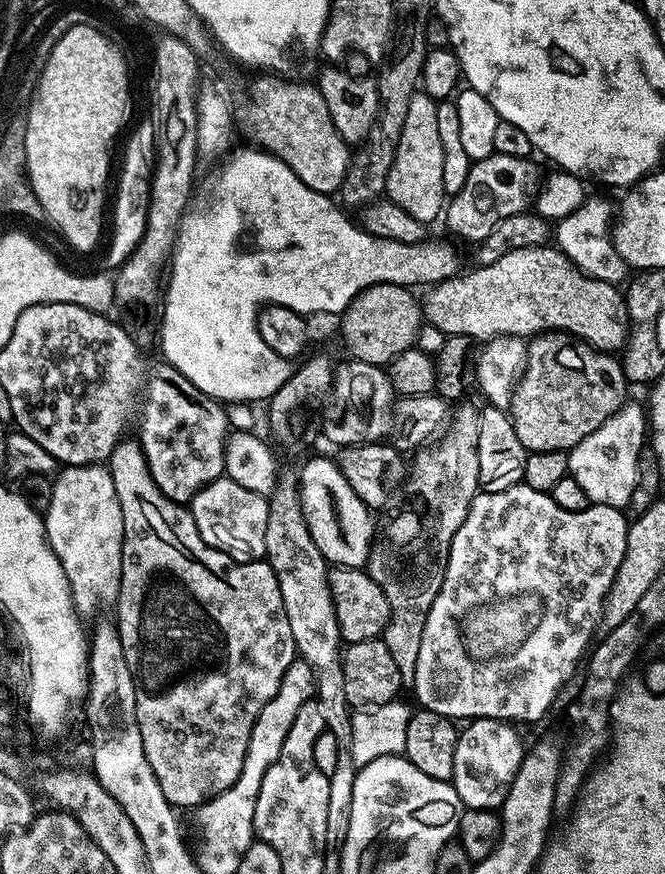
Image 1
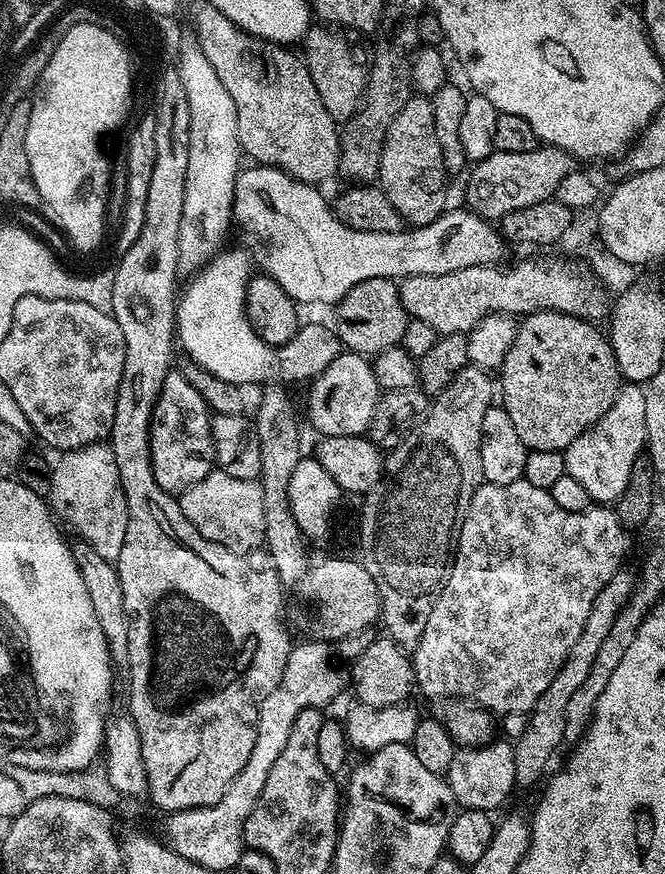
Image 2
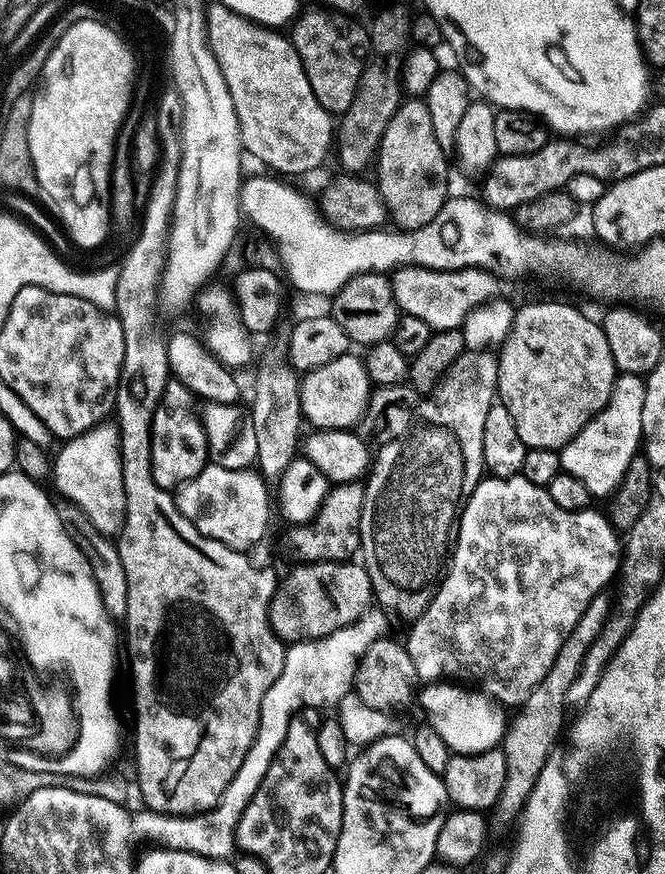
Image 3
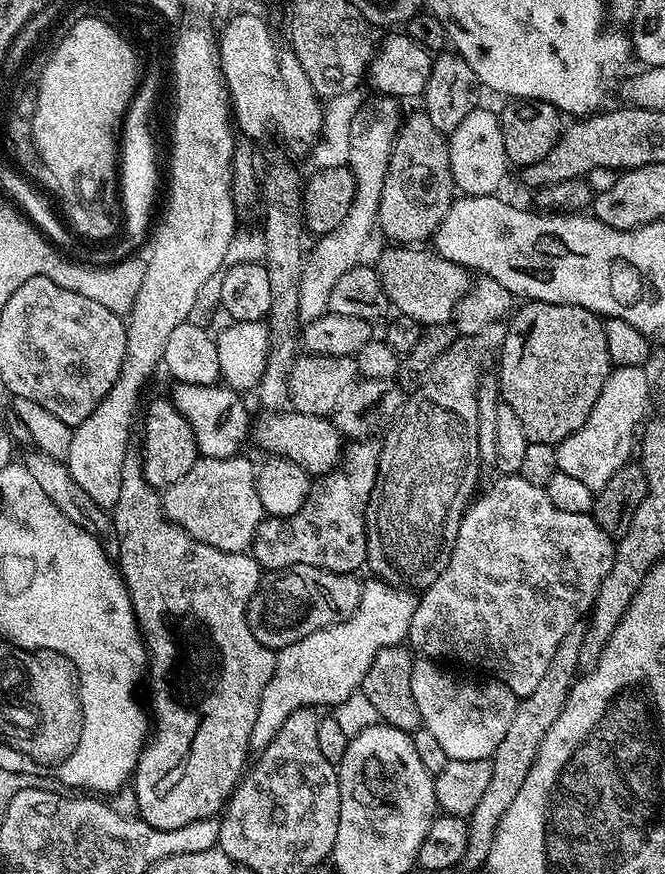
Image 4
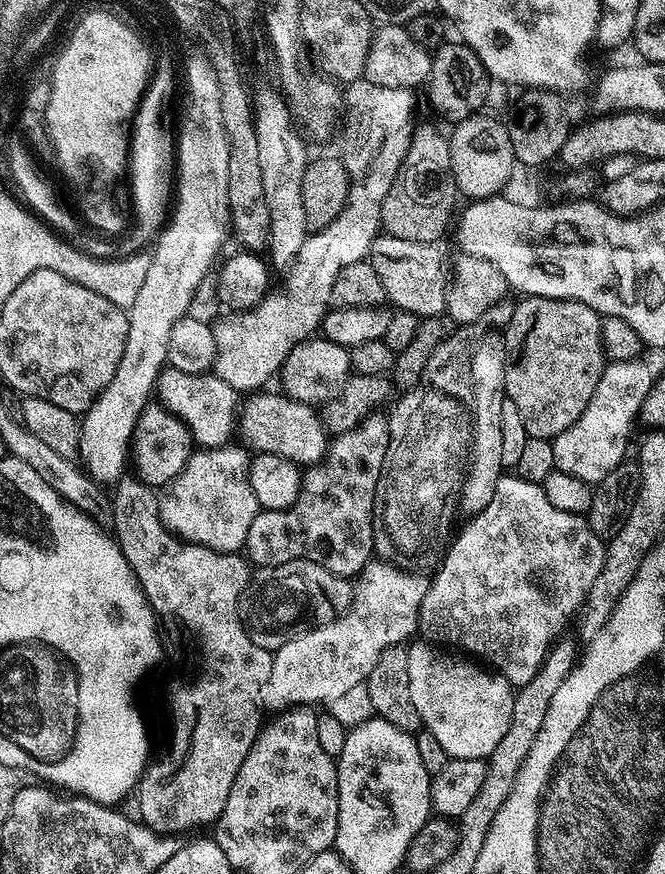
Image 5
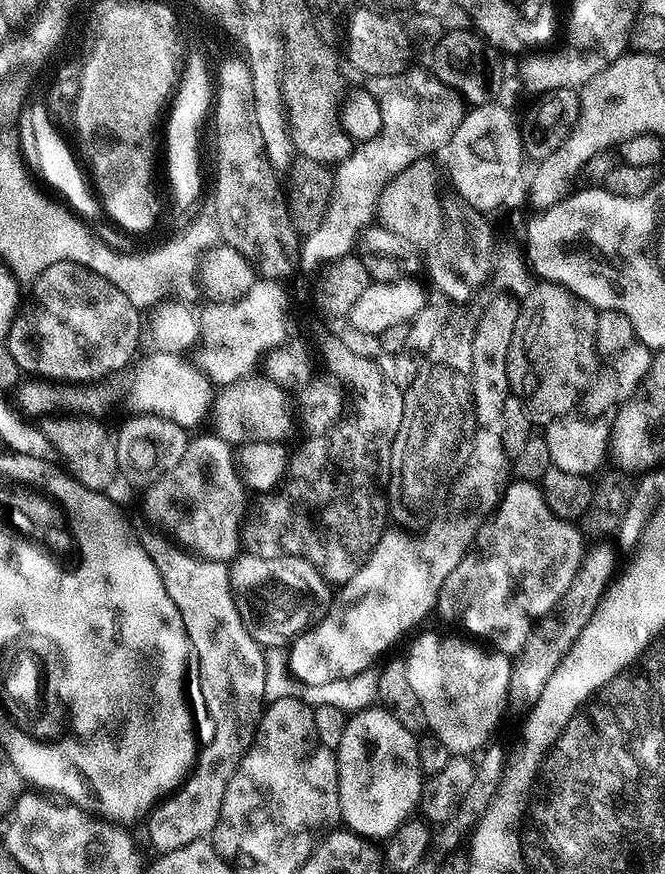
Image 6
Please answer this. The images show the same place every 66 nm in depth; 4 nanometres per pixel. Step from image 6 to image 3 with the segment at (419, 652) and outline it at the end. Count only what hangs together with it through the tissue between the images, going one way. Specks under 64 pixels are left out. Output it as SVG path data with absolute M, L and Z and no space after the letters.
M428 682L419 689L418 708L428 715L427 727L433 728L446 746L461 756L489 752L503 741L509 717L504 716L505 705L483 690L471 692L460 682Z

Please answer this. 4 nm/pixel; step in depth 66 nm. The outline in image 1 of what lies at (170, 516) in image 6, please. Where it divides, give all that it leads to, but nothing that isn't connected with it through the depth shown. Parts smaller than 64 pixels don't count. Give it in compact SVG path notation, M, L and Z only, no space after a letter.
M227 478L205 484L190 501L190 513L198 534L202 534L202 542L230 554L230 558L243 564L265 559L267 508L268 497L246 490L246 486L238 486L238 482Z

